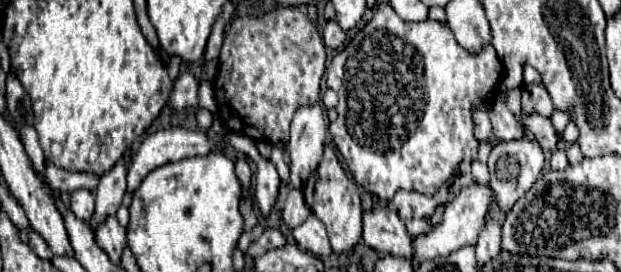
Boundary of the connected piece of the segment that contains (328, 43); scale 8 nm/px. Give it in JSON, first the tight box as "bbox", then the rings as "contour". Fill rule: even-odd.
{"bbox":[323,19,345,49],"contour":[[[329,19],[325,29],[323,29],[323,43],[327,49],[339,49],[345,41],[345,31],[339,27],[339,23],[335,19]]]}

